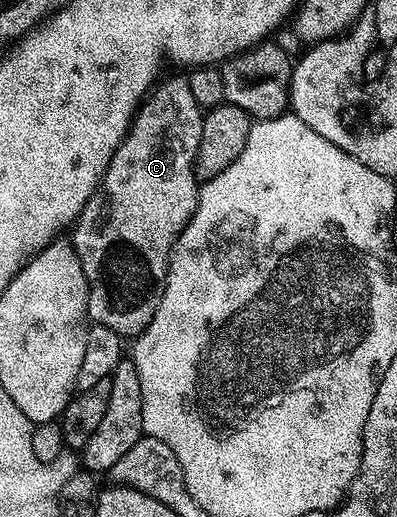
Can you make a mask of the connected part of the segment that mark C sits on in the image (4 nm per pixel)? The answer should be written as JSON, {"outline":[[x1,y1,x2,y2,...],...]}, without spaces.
{"outline":[[172,75,161,78,148,92,145,100,132,116,132,125,128,129,124,140,118,145,110,165,106,169,104,179,100,182,98,190,90,197,90,201,84,207,84,212,76,220,70,231,70,242,72,248,78,253,78,261,82,265,82,273,88,282,88,319,98,325,106,325,106,329,114,329,121,337,135,337,140,335,150,325,154,313,158,309,158,301,164,296,164,286,168,276,168,259,172,256,172,246,176,244,176,239,184,232,184,226,192,220,192,215,196,211,196,196,198,194,198,172,196,170,196,154,198,145,202,141,202,125,204,124,205,112,194,101,190,94,190,85,187,78]]}

